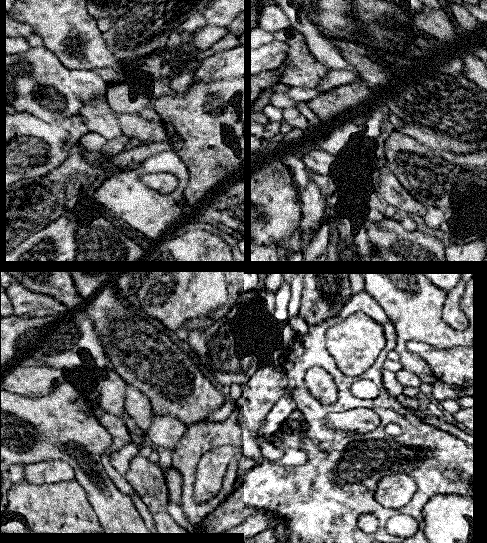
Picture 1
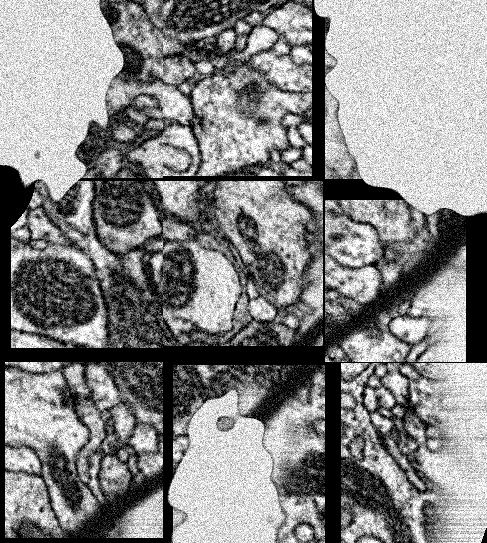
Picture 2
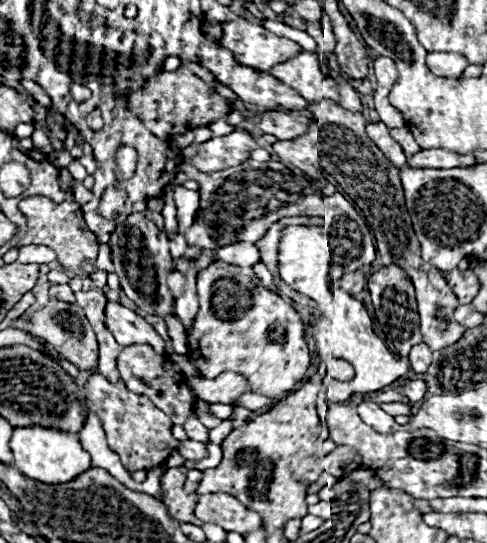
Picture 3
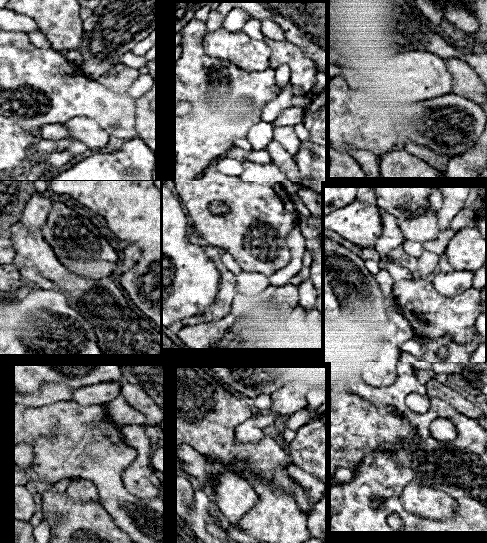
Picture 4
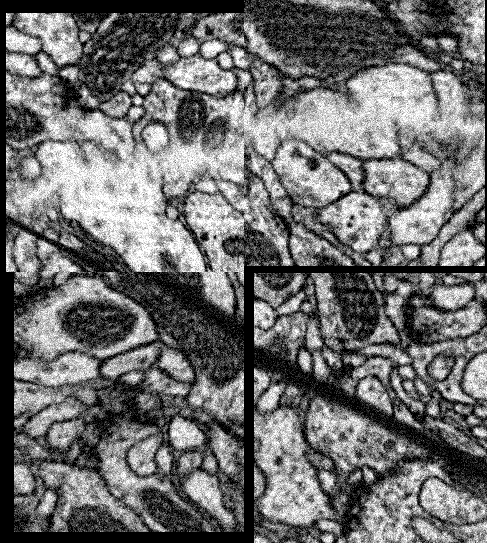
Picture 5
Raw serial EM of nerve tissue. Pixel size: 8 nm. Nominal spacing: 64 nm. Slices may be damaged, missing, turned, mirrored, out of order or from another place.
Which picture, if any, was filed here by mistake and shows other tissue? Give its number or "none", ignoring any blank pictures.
none

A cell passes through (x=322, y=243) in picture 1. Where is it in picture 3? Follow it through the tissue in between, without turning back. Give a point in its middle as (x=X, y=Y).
(x=176, y=249)

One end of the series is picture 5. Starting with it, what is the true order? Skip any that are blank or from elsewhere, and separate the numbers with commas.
5, 4, 3, 2, 1

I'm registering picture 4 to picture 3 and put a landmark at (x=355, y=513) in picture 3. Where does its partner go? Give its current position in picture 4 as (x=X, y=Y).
(x=95, y=29)

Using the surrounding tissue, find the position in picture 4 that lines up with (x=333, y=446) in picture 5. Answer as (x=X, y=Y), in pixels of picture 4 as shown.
(x=320, y=469)

